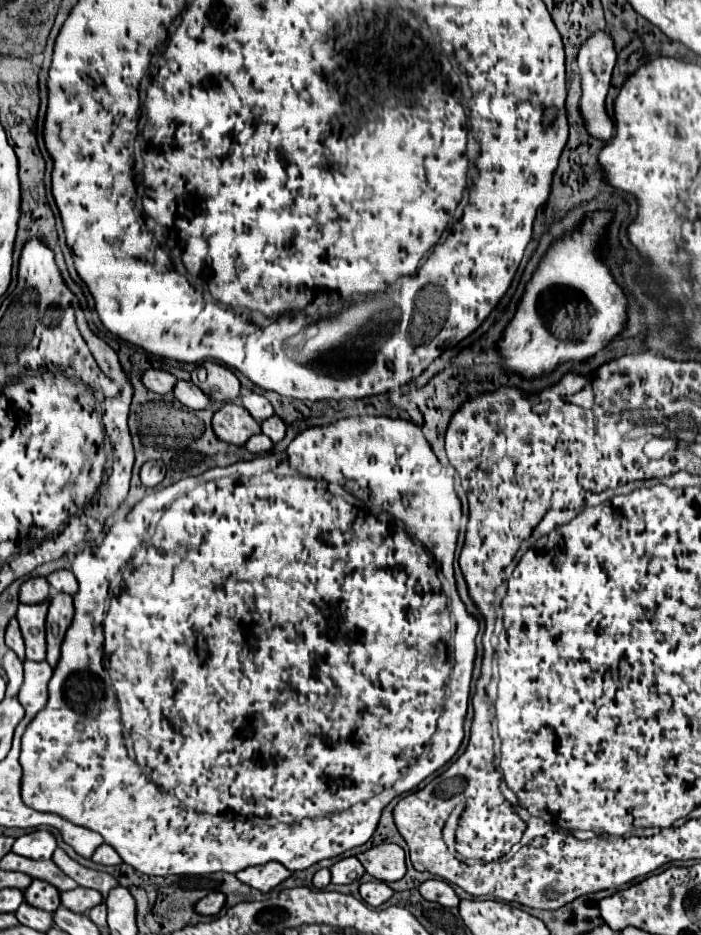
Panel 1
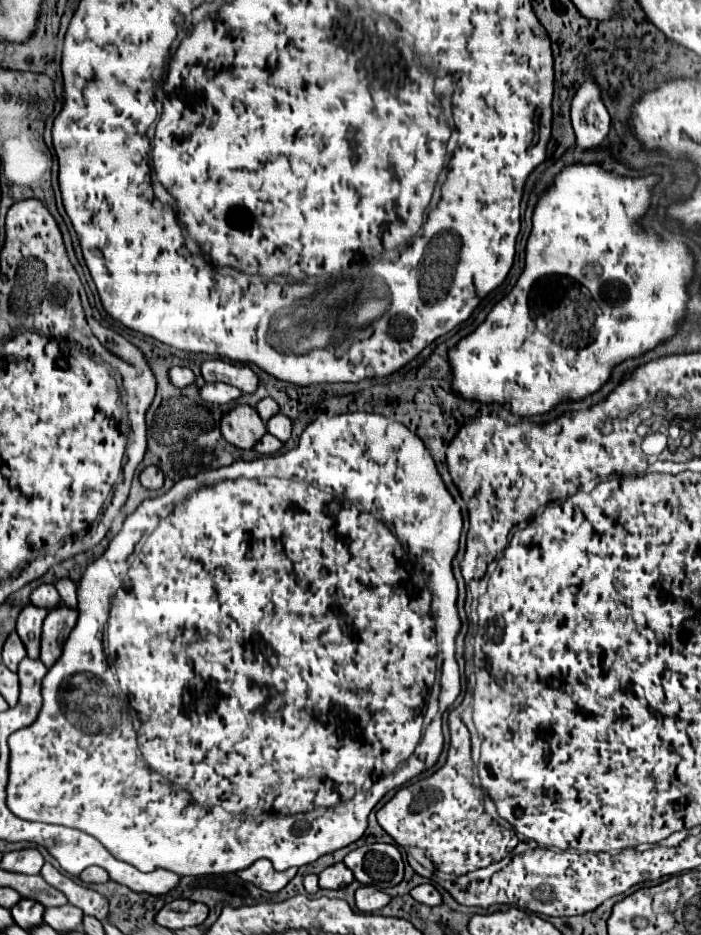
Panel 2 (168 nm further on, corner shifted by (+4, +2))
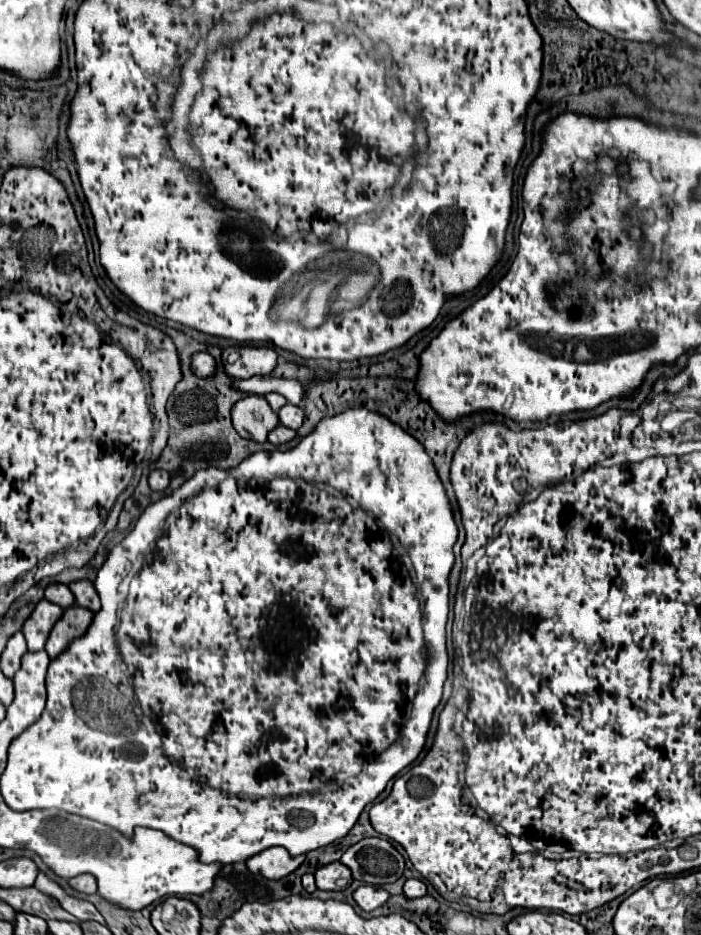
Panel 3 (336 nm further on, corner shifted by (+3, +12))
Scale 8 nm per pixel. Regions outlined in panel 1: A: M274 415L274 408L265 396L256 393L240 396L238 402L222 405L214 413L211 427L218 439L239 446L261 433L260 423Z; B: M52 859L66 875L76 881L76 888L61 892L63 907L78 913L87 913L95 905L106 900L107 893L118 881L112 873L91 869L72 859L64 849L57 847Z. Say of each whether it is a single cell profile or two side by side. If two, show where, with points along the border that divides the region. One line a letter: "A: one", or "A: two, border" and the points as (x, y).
A: two, border (237, 402), (248, 412), (259, 423)
B: two, border (77, 886), (95, 888), (102, 894), (104, 900)

